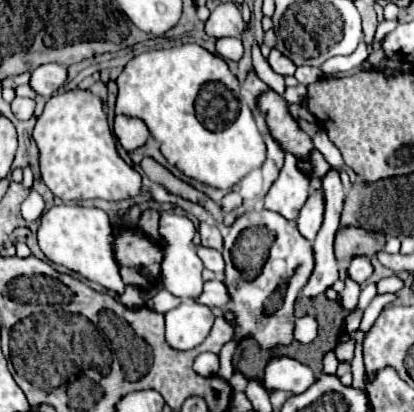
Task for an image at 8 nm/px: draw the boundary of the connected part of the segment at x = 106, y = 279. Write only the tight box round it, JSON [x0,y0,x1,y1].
[38,205,124,295]

